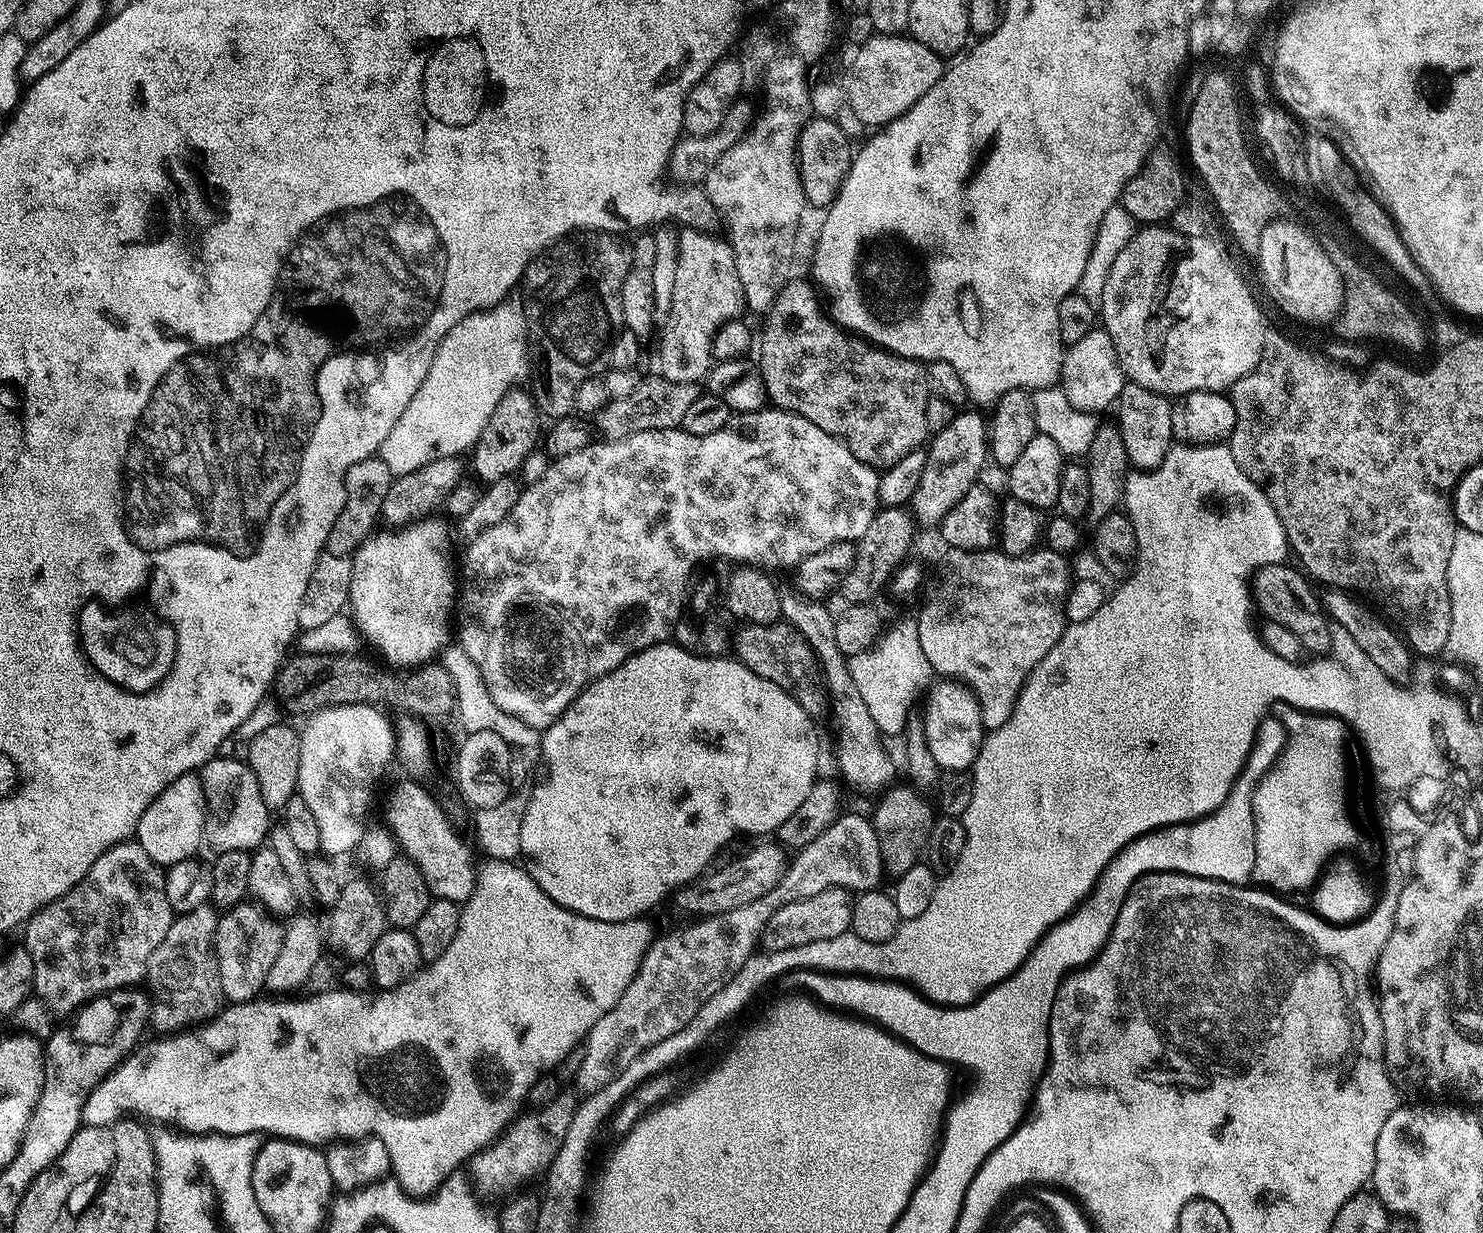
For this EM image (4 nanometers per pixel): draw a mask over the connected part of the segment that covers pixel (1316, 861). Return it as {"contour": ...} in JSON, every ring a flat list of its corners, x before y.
{"contour":[[1288,704,1275,705,1274,711,1288,720,1292,728,1292,752,1284,756,1284,764,1264,780,1260,796,1256,796,1256,816,1260,816,1260,880,1276,884,1276,888,1296,888,1296,884,1308,884,1320,868,1320,860,1336,848,1336,844,1348,844,1352,840,1352,828,1344,820,1344,812,1350,807,1348,801,1348,736,1350,729,1339,716,1301,712]]}

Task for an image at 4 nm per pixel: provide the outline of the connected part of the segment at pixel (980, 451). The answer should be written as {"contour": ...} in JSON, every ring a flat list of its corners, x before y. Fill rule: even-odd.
{"contour":[[957,411,954,422,946,426,946,430,935,433,931,437,932,445,927,445,926,470,922,470,922,482,918,482,918,490,914,490,910,501,910,511,917,525,939,525,945,514,962,500,969,490,977,487,980,471,990,460,988,450,989,421,980,412]]}

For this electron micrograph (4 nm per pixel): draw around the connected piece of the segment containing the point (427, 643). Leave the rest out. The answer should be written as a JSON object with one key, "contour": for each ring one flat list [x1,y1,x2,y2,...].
{"contour":[[436,519,409,524,390,536,373,534,351,555,350,616,359,635,380,648,392,666,431,661,450,640,448,623,454,620,458,584,452,581,451,566,437,551,446,544,448,528]]}

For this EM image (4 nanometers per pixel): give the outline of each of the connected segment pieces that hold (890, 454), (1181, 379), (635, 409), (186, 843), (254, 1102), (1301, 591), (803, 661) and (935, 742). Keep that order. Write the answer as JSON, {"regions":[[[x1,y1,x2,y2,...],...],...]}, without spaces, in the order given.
{"regions":[[[799,278,789,280,786,287,778,294,778,298,772,303,772,307,768,310,764,318,766,319,764,322,764,334,761,338,758,338,758,348,760,344,758,367,760,369,760,377,764,380,764,391,767,399,775,407,796,412,802,418,806,418,806,422,814,422,814,426,818,426,818,430,826,430,826,434,830,434,834,438,841,440,850,450,850,454,854,454,854,458,858,458,858,462,868,464,877,470,894,466,894,462,898,462,898,458,910,454,912,448,919,448,922,444,919,434,916,433,916,428,918,430,926,429,926,402,930,393,928,391,928,383,926,382,926,374,924,373,925,365,921,361,907,360,875,346,865,346,863,343,853,342,835,323,829,322,826,316,826,321,824,321,824,316,820,313,819,306,816,305,816,296,812,293,813,285,811,283,808,284,799,280]],[[1172,226,1141,227,1126,242,1114,266,1110,266,1110,274,1106,274,1098,316,1104,331,1110,334,1110,342,1114,342,1125,377,1169,398,1179,398,1187,392,1231,389,1238,378,1258,366,1266,339,1264,316,1223,246,1208,234,1183,236]],[[653,375,653,380,641,379,639,386,627,398,609,400,602,410,594,417,596,428,604,440,621,440,623,436,633,436,646,430,662,430,663,428,678,428,686,409,694,402,694,398,702,395,699,383,670,382,665,376]],[[187,772,182,774,182,778,174,778,174,782,170,782,170,786,166,786,166,790,162,790,162,794,158,794,158,798,150,802,150,806,146,806,146,814,142,814,138,822,134,840,142,846,142,850,146,850,146,854,150,854,150,858,156,864,161,866,191,860,197,855,196,851,199,850,200,844,202,848,204,840,204,787,196,772]],[[488,860,479,865,476,888,472,897,465,900,460,909,458,934,454,934,454,942,446,946,446,954,421,967,412,979,399,984,397,988,381,991,376,994,380,996,376,997,368,992,329,990,309,995,309,1000,257,998,232,1002,221,1007,215,1016,203,1023,161,1035,156,1038,160,1040,152,1040,148,1045,145,1043,133,1048,124,1061,90,1094,88,1101,92,1126,107,1128,116,1124,123,1114,128,1118,149,1116,160,1124,173,1124,176,1127,173,1129,184,1134,244,1138,240,1136,248,1136,251,1132,268,1132,264,1134,272,1138,296,1140,299,1144,313,1146,327,1145,337,1137,351,1142,373,1135,380,1139,382,1146,386,1146,386,1154,390,1154,392,1163,391,1175,400,1185,412,1195,431,1195,445,1177,467,1165,474,1153,487,1148,516,1119,521,1111,520,1103,525,1103,530,1086,534,1086,540,1076,556,1070,575,1048,577,1051,581,1047,594,1022,598,1022,606,1010,614,1010,614,1002,618,1002,618,998,622,998,622,990,630,986,645,950,654,939,654,931,647,924,647,919,602,922,598,918,586,918,558,906,558,902,551,900,538,886,538,882,534,882,527,867,520,865,519,868,518,865,507,860]],[[1288,562,1271,564,1256,573,1250,584,1255,607,1259,611,1261,608,1271,623,1286,626,1286,630,1298,634,1298,642,1302,642,1305,653,1323,657,1332,650,1333,625,1325,613,1321,597,1312,593,1309,577,1299,567,1291,568,1290,565]],[[786,622,775,624,744,624,736,632,735,659,745,664,754,674,774,682,786,690,807,710,809,716,820,718,826,712,826,693,818,679,818,665,806,641]],[[940,682,928,698,928,706,923,710,924,733,930,745,934,762,944,772,963,772,976,763,986,729,980,717,976,698,967,687,956,682]]]}

